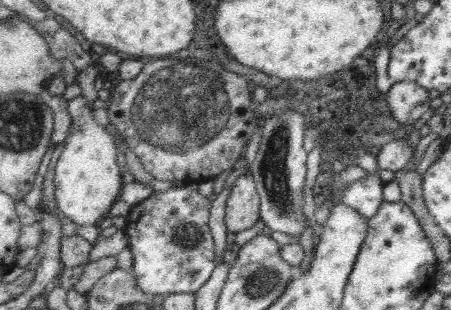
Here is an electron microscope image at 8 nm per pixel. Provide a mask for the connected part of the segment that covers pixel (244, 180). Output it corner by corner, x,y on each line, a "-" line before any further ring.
249,171
236,179
226,200
224,220
228,231
245,231
257,223
260,197

